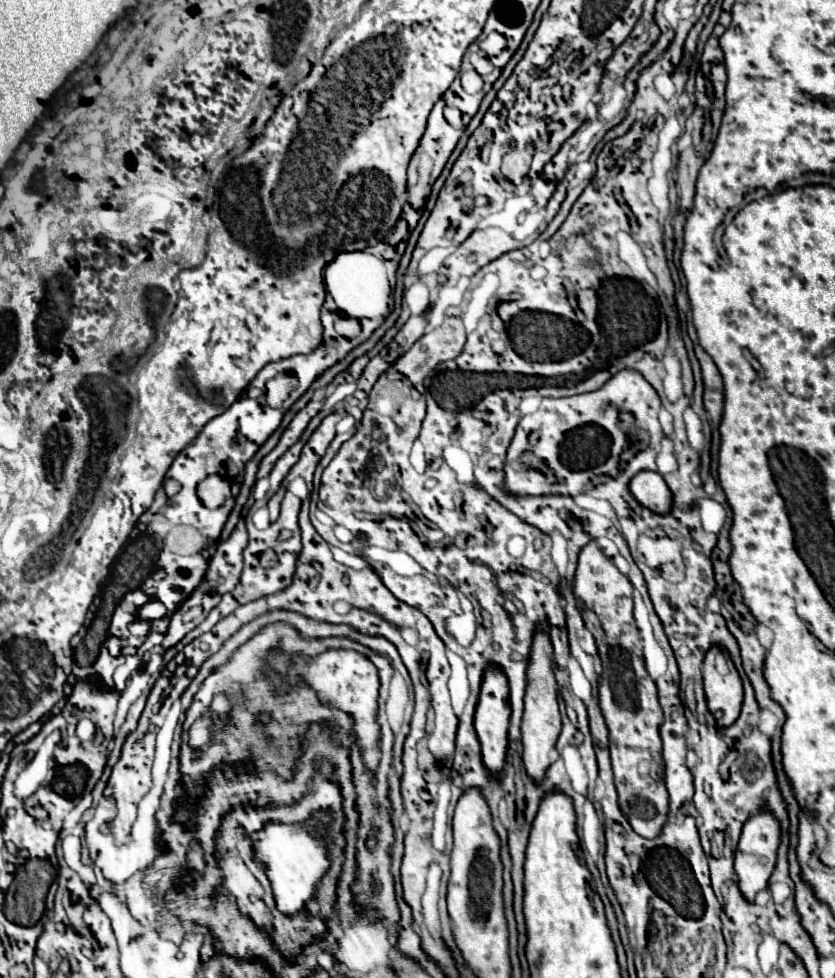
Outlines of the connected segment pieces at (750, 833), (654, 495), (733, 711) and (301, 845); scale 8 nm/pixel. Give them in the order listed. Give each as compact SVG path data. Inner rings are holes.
M759 812L757 816L751 816L741 832L741 840L735 852L735 874L739 880L739 892L747 902L755 902L757 892L767 890L769 876L775 868L775 858L777 858L777 848L781 842L781 830L777 820L769 816L769 812Z
M643 470L635 474L629 482L629 492L639 504L653 510L655 514L665 514L671 508L671 492L659 472Z
M711 648L705 654L703 660L703 690L707 696L707 708L715 716L717 726L727 728L731 726L739 712L741 712L741 702L743 702L743 686L741 678L735 670L733 664L729 664L729 674L721 676L715 668L715 658L717 658L719 648Z
M327 808L311 812L305 822L267 822L259 832L249 834L253 840L253 856L263 864L271 882L275 906L283 916L303 914L307 902L315 898L323 876L331 868L329 836L321 834L333 824L333 814Z

